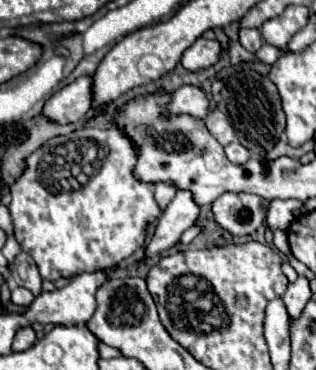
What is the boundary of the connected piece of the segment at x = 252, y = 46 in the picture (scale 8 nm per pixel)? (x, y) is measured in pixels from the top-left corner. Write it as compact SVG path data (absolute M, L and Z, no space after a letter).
M245 27L239 29L239 41L251 53L259 51L261 45L263 45L263 37L261 37L261 31L259 29L245 29Z

